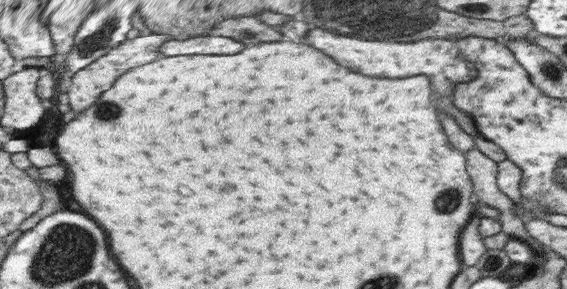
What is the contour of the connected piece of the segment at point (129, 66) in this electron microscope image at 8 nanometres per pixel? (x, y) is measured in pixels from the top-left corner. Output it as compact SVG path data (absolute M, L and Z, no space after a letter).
M153 32L150 35L140 35L134 39L127 39L116 46L108 55L80 70L67 85L67 93L73 110L82 113L87 108L91 108L108 90L111 90L113 84L127 71L132 71L137 66L143 66L143 64L155 62L161 56L164 45L170 40L173 40L171 35Z

